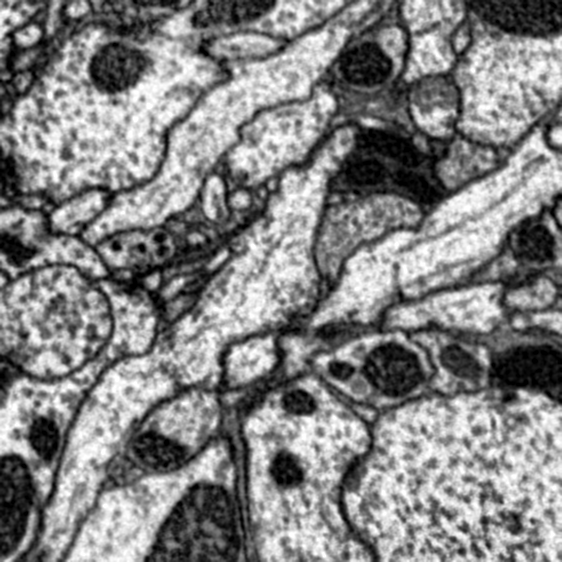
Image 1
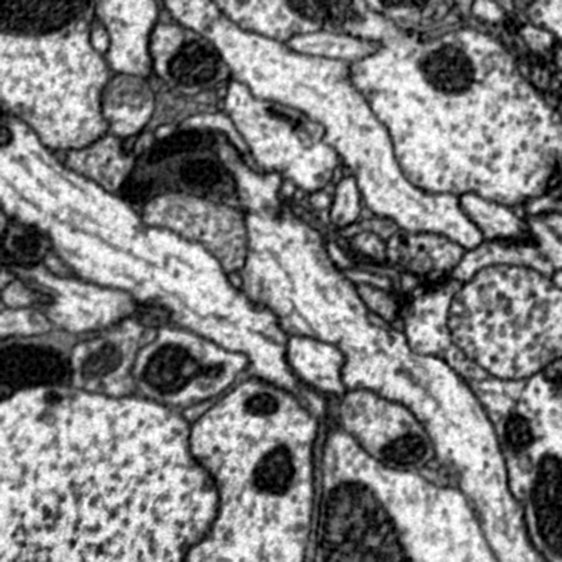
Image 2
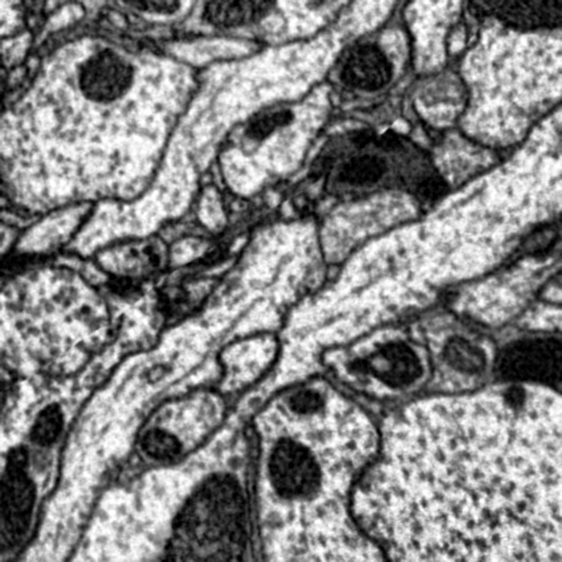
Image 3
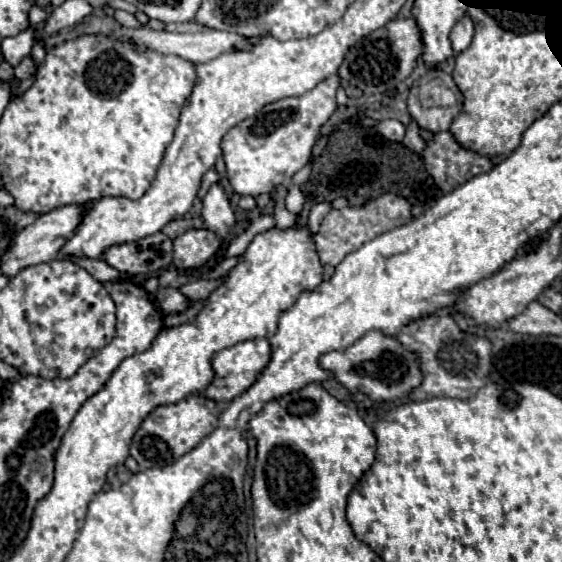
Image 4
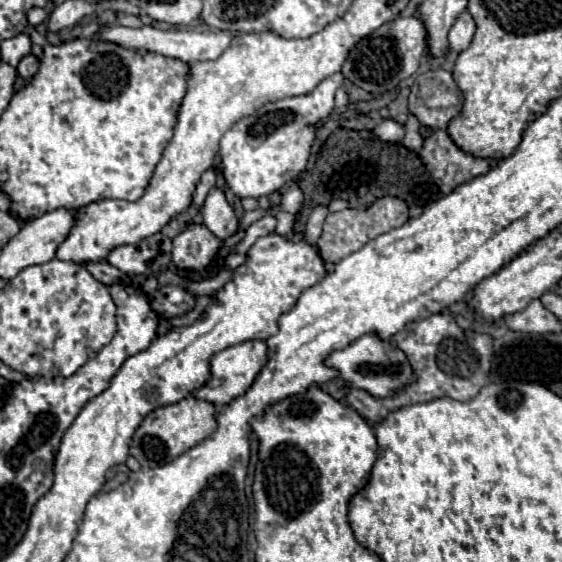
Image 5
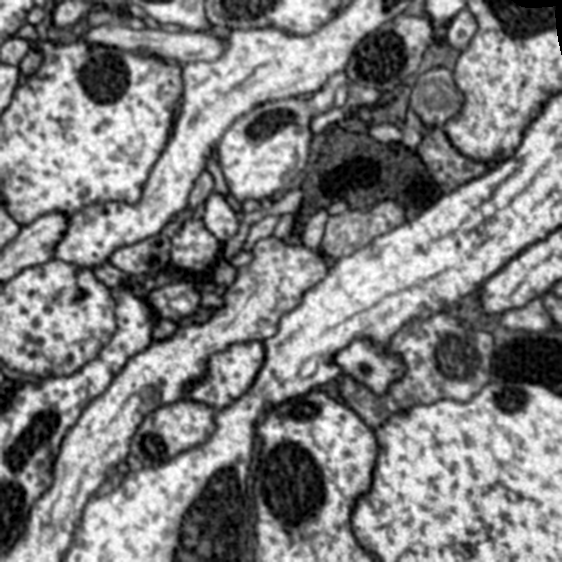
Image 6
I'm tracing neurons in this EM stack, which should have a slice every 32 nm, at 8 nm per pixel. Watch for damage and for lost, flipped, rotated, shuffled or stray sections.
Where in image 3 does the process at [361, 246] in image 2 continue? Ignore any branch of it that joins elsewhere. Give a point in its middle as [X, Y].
[188, 251]

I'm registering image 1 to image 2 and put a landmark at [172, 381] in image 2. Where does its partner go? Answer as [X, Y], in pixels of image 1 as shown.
[389, 381]

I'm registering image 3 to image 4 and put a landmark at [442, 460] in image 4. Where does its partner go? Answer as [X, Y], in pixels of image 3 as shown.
[447, 456]

